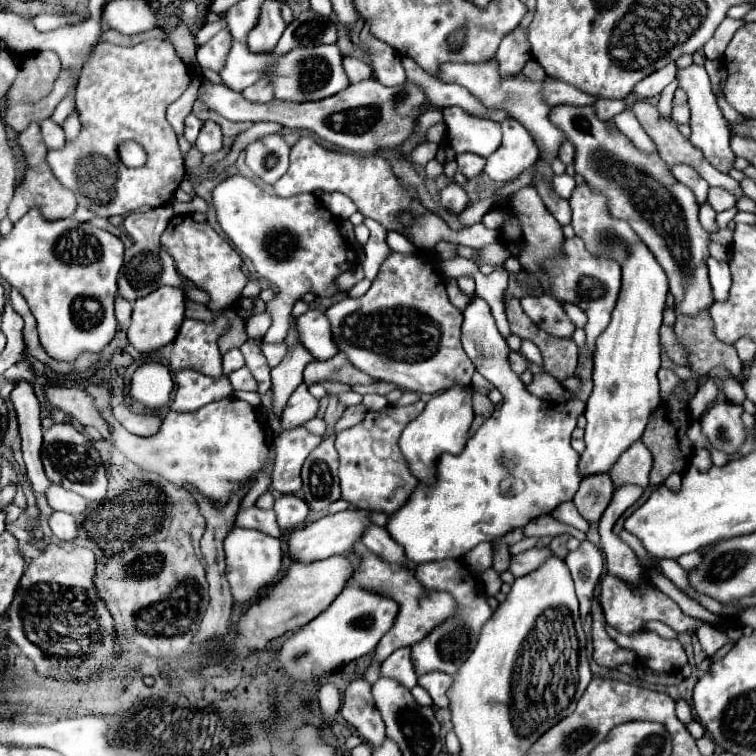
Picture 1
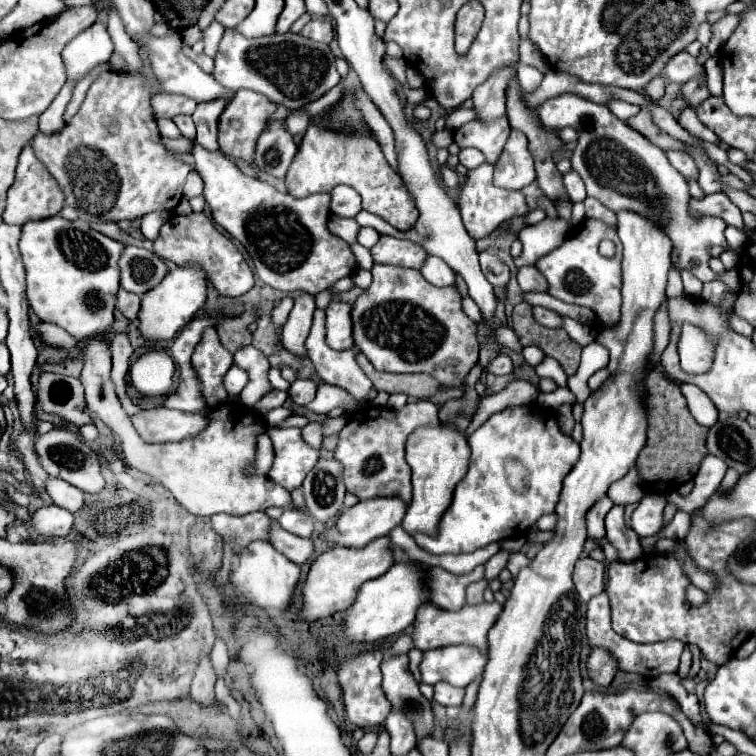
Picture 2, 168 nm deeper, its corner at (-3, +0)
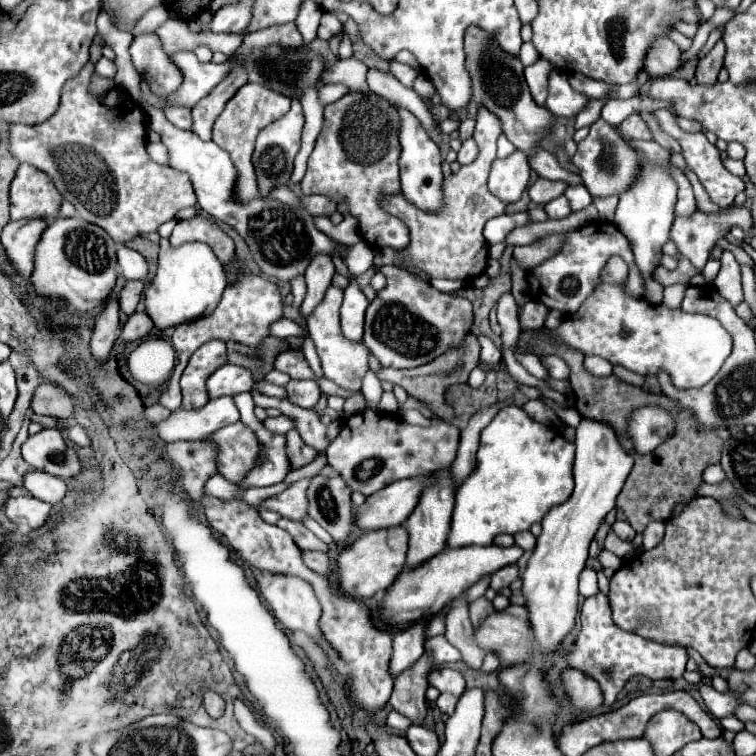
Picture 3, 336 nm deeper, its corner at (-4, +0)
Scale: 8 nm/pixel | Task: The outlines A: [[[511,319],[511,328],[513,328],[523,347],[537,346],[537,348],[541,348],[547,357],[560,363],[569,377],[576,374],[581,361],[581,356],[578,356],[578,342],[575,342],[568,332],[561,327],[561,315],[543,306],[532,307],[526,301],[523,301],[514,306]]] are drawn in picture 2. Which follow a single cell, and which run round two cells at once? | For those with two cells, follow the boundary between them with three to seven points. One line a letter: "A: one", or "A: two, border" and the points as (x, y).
A: two, border (532, 307), (531, 314), (539, 323), (546, 327), (560, 327)

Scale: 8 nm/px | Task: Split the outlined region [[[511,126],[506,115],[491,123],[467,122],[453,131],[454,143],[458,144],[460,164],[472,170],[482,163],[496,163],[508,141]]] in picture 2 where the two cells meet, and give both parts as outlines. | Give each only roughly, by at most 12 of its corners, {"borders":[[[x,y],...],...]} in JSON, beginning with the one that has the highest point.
{"borders":[[[506,115],[474,120],[453,131],[460,149],[479,148],[494,165],[511,126]],[[479,148],[460,150],[460,164],[472,170],[485,163]]]}

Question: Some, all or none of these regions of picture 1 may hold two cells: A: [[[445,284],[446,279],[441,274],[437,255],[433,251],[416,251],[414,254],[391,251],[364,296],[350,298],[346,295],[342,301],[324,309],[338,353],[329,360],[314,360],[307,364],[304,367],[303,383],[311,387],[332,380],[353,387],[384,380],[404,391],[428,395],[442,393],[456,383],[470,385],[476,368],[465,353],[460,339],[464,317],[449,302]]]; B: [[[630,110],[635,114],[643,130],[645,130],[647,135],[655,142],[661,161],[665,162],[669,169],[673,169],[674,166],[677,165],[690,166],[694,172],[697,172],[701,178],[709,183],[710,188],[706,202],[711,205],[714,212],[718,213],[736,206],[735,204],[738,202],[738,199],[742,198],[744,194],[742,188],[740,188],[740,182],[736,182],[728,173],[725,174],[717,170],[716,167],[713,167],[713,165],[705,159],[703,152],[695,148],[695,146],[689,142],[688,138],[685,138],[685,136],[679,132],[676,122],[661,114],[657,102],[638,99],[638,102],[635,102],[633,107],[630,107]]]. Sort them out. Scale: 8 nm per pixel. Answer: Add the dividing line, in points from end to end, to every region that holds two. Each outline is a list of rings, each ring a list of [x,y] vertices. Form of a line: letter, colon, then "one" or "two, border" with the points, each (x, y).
A: two, border (338, 353), (341, 352), (357, 369), (374, 379)
B: two, border (710, 187), (714, 185), (723, 187), (738, 198)

